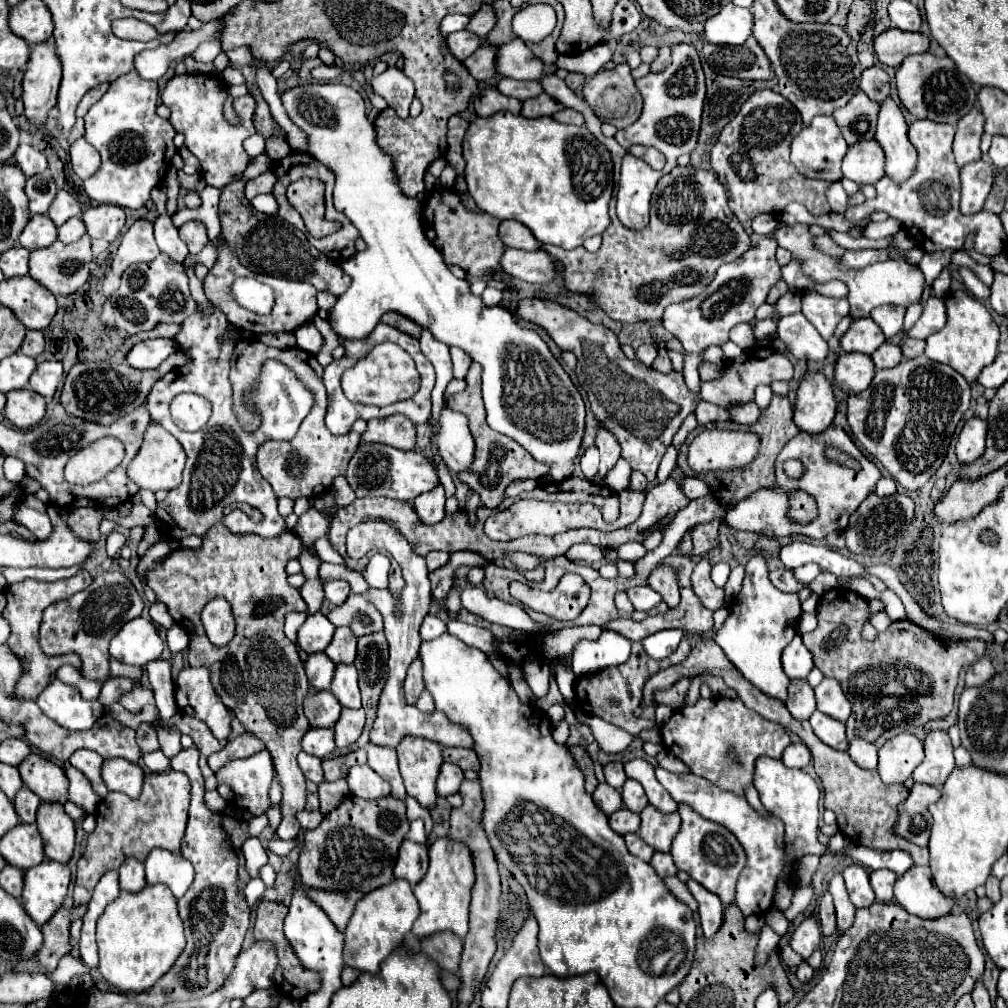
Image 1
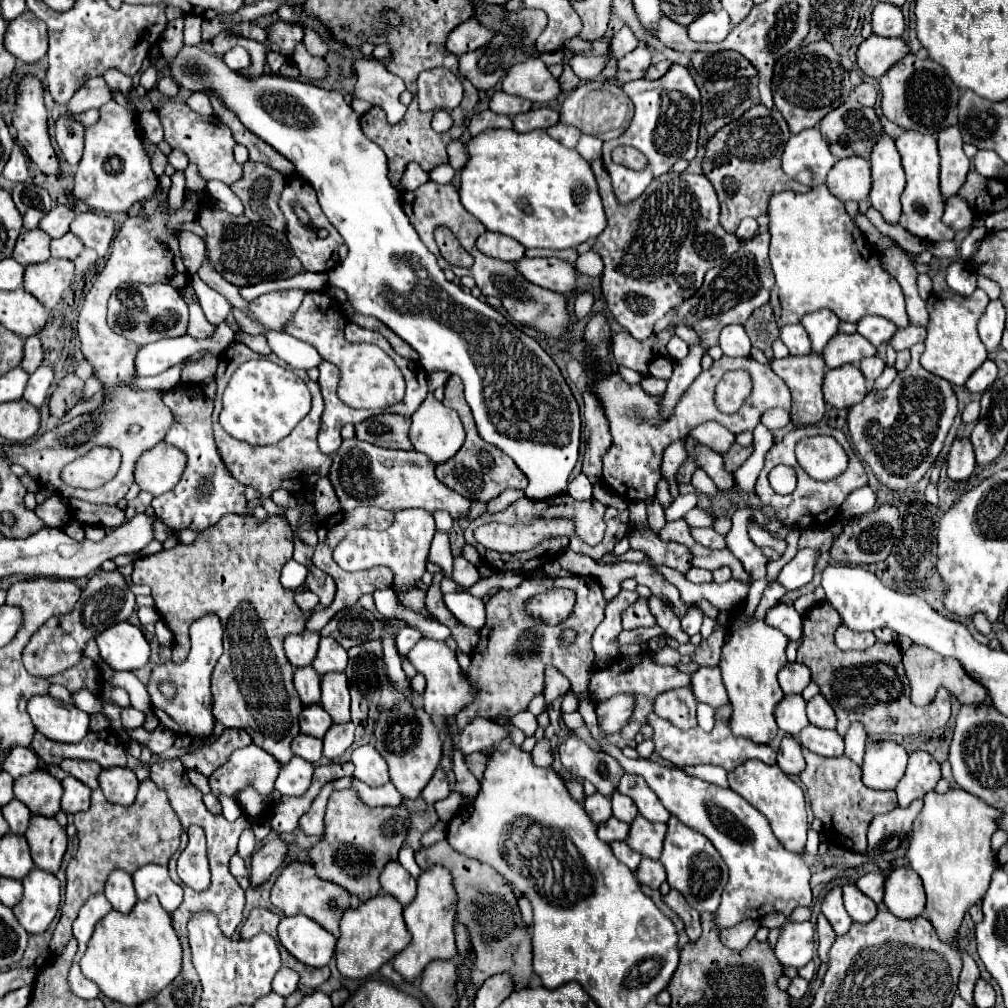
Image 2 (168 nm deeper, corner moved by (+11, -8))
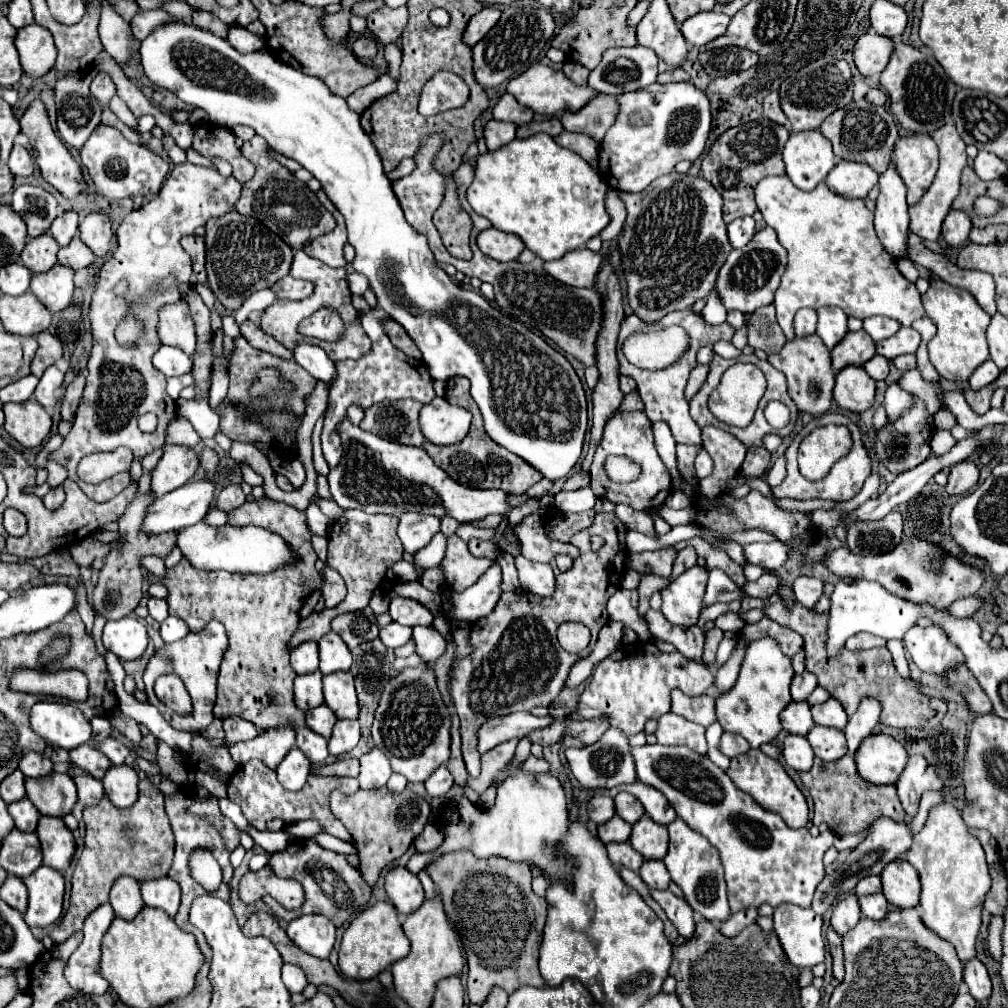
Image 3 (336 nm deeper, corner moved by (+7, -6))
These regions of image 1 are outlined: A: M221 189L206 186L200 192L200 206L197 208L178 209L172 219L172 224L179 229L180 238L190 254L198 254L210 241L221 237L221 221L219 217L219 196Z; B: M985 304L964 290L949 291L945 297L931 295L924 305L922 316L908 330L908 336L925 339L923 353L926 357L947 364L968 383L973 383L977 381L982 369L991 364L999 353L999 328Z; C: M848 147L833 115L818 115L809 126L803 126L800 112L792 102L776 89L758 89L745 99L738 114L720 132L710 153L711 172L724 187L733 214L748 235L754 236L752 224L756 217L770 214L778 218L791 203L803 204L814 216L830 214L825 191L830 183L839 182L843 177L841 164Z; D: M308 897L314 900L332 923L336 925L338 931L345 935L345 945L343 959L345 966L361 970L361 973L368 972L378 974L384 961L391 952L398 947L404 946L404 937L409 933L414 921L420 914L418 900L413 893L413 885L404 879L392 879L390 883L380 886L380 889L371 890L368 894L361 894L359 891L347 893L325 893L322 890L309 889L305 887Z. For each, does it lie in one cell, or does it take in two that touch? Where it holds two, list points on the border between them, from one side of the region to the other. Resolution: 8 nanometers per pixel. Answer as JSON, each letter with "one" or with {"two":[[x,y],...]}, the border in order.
{"A":{"two":[[178,228],[188,219],[197,219],[205,227],[206,236],[209,239]]},"B":{"two":[[945,297],[945,323],[939,330],[931,333],[925,339]]},"C":{"two":[[803,126],[791,140],[789,160],[806,177],[819,178],[829,183]]},"D":{"two":[[363,895],[355,904],[344,933]]}}

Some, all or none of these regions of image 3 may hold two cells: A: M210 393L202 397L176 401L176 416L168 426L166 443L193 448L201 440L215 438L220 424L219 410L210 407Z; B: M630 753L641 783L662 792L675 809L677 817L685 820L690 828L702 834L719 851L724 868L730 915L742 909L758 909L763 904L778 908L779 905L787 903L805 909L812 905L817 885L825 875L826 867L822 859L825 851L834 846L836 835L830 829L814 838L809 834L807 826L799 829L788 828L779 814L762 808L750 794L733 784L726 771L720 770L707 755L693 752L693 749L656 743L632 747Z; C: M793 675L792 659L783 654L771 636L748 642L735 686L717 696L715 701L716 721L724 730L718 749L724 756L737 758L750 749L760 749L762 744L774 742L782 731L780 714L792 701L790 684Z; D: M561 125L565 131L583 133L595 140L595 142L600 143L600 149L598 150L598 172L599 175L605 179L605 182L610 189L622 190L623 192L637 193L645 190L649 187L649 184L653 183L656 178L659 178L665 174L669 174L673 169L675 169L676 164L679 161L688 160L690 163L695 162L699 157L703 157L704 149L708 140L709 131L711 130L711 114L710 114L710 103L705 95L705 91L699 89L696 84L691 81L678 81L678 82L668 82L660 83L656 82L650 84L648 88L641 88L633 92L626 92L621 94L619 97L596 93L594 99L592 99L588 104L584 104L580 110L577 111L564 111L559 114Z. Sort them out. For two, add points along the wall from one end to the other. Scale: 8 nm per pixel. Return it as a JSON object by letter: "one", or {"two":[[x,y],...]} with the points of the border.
{"A":{"two":[[176,415],[182,415],[201,439]]},"B":"one","C":{"two":[[724,732],[737,733],[748,743],[750,748]]},"D":{"two":[[618,97],[619,107],[617,109],[617,116],[602,137],[600,143]]}}

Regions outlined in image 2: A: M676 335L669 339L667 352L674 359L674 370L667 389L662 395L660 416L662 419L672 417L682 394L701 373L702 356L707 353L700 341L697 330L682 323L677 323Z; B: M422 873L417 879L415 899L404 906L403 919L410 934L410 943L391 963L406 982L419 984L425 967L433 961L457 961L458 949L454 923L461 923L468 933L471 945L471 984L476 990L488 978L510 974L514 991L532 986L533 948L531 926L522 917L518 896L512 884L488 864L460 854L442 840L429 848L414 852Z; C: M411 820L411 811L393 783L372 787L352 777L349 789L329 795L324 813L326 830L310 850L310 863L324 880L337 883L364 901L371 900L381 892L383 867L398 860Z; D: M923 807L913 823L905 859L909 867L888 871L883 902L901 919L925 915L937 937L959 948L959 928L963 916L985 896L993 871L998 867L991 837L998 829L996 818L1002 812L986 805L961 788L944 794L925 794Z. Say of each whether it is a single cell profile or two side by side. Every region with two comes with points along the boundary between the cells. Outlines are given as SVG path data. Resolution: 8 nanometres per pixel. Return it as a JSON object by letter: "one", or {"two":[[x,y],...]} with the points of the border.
{"A":{"two":[[676,333],[688,347],[688,354],[675,363]]},"B":{"two":[[422,871],[439,864],[450,873],[456,893],[456,922]]},"C":{"two":[[350,788],[365,803],[372,806],[397,805],[402,800],[404,801]]},"D":{"two":[[909,867],[920,878],[923,886],[925,896],[924,914]]}}

